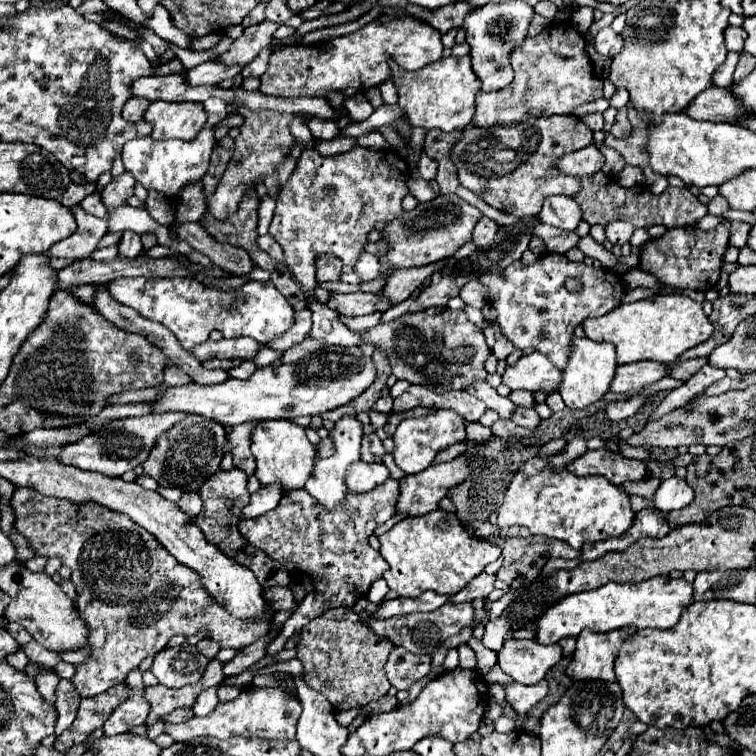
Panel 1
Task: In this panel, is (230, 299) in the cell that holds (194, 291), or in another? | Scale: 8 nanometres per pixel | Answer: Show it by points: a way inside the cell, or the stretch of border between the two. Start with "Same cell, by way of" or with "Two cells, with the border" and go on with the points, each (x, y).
Same cell, by way of (204, 295)

